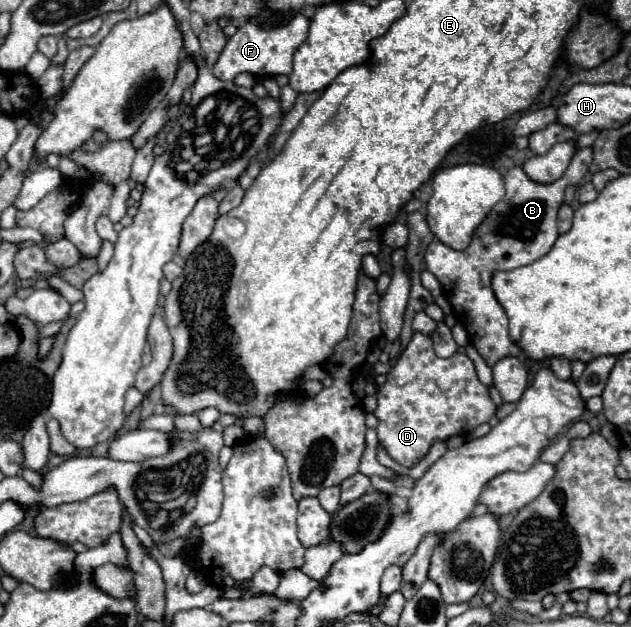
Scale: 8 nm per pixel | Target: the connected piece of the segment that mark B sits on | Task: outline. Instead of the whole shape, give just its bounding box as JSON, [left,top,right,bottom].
[426,149,592,367]

